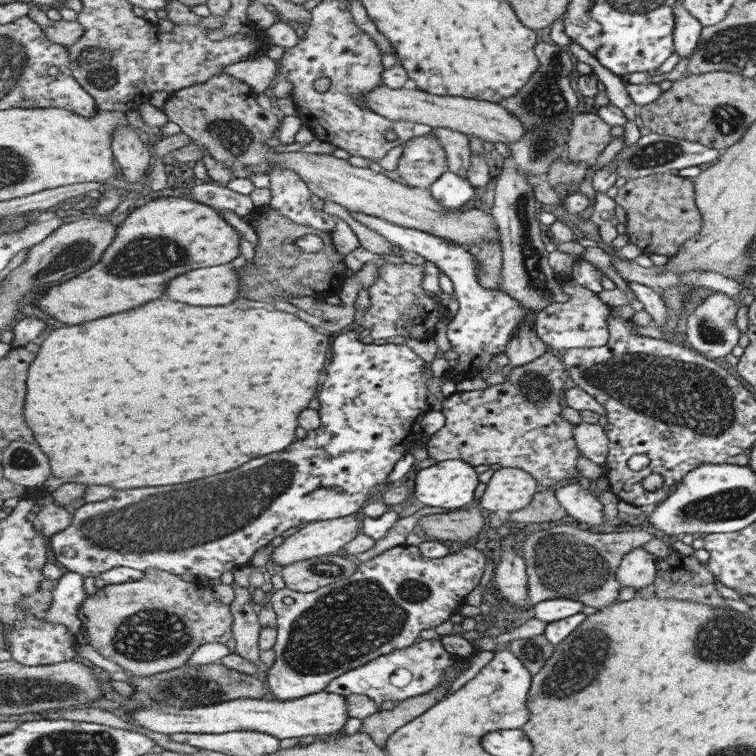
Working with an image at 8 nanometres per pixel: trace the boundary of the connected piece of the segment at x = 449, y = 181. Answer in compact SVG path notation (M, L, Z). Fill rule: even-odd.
M451 171L441 176L429 189L439 205L449 211L463 209L475 196L475 187L471 186L471 181Z

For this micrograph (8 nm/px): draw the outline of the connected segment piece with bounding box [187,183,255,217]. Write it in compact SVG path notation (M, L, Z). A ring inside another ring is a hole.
M201 183L195 186L190 185L190 189L190 195L187 194L187 200L195 200L195 202L201 202L201 204L211 206L211 208L217 210L229 209L244 217L252 214L253 209L255 209L251 196L235 192L228 186Z

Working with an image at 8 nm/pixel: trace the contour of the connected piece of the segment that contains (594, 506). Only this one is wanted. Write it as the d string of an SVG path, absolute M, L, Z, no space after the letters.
M579 483L562 484L559 488L552 489L566 514L577 522L596 527L605 520L601 503Z

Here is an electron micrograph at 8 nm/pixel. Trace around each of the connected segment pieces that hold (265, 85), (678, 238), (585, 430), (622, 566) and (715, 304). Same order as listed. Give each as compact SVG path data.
M266 55L229 65L224 72L249 84L257 94L271 88L271 84L282 77L281 74L277 74L277 64Z
M669 173L651 174L629 179L617 189L613 202L625 211L625 236L643 253L674 255L680 244L695 236L700 229L701 215L695 207L691 179Z
M579 423L574 428L574 441L578 444L579 452L583 453L596 465L603 465L606 462L608 451L608 440L602 427L598 423Z
M637 546L629 550L619 562L619 568L615 581L619 581L621 587L642 589L654 582L655 556L648 554Z
M716 292L705 297L685 320L686 339L691 344L689 349L710 360L720 357L722 359L725 355L730 354L740 334L735 326L735 312L737 312L737 305L735 305L733 295L728 296L722 292Z

